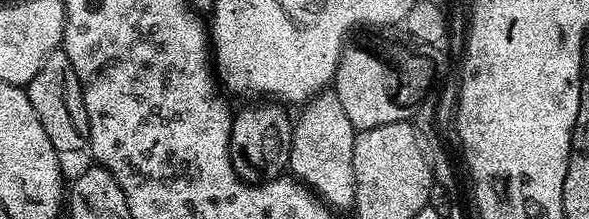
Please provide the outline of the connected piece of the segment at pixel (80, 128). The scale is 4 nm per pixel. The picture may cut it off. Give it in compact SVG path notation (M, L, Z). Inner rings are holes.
M58 48L43 60L43 68L35 72L29 82L27 93L31 100L31 108L35 108L35 116L39 116L39 124L43 124L43 132L47 132L47 140L57 149L58 155L73 154L76 150L85 150L89 145L89 121L87 108L83 104L83 92L79 84L79 76L75 76L75 68L71 68L71 60L67 60L65 51Z

